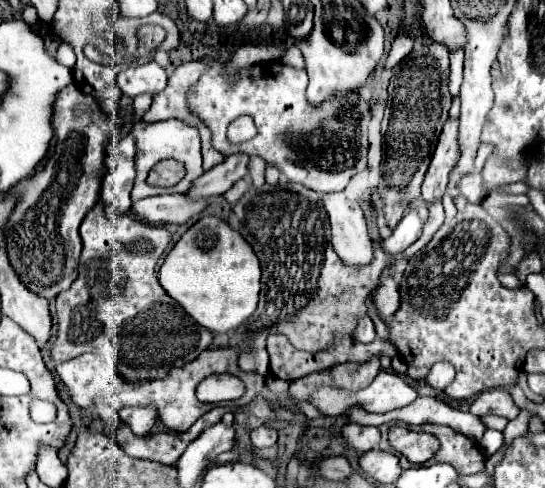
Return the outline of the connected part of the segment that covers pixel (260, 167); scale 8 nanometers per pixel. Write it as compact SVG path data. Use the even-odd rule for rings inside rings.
M252 157L252 167L250 167L248 171L250 171L250 179L252 179L254 187L264 185L264 171L266 171L266 163L264 163L264 159L260 159L260 157Z

